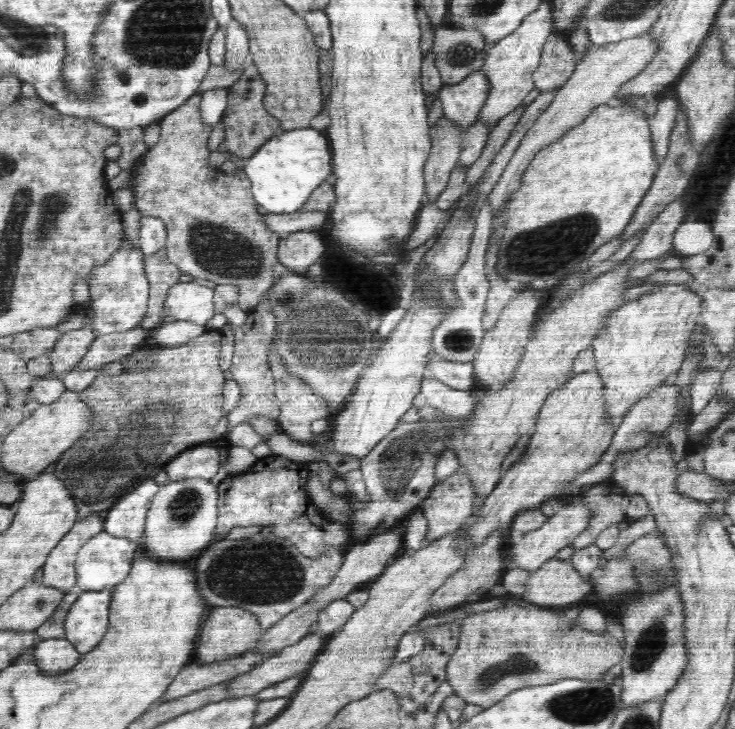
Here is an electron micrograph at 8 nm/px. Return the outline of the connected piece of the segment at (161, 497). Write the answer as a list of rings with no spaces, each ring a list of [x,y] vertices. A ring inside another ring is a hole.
[[[223,475],[210,480],[202,477],[181,481],[168,481],[159,488],[150,502],[146,514],[144,534],[140,536],[139,546],[149,558],[176,561],[176,558],[192,558],[202,548],[214,542],[213,534],[217,525],[217,488]]]

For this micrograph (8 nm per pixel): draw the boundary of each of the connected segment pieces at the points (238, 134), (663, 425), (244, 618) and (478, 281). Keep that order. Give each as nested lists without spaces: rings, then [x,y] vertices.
[[[253,64],[244,68],[239,79],[229,87],[228,108],[222,116],[221,122],[226,129],[226,138],[220,144],[218,152],[229,152],[240,159],[246,160],[274,136],[282,132],[281,123],[264,109],[265,80],[262,80],[258,69]]]
[[[674,380],[662,384],[648,398],[644,398],[644,402],[640,400],[638,404],[633,404],[628,410],[628,414],[620,420],[616,426],[612,444],[606,449],[606,452],[600,458],[601,461],[613,462],[620,453],[633,451],[634,449],[643,447],[650,437],[659,437],[674,422],[674,416],[678,412],[678,390],[674,384]]]
[[[214,607],[208,616],[208,624],[200,632],[200,642],[198,642],[193,661],[210,664],[239,657],[248,650],[254,650],[256,644],[262,639],[263,633],[264,630],[256,615],[237,607]]]
[[[486,202],[477,212],[473,221],[474,236],[472,236],[472,242],[470,242],[470,254],[453,278],[453,286],[458,293],[460,306],[450,310],[450,314],[446,315],[442,324],[436,327],[436,334],[432,338],[433,352],[438,357],[452,362],[472,362],[486,334],[482,324],[482,314],[484,314],[484,306],[488,290],[490,290],[490,281],[488,281],[485,272],[485,256],[491,240],[491,229],[493,228],[492,205]]]

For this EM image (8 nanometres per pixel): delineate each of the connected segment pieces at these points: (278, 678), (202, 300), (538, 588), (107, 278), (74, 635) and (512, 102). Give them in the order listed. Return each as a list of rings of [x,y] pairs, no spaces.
[[[320,633],[308,634],[297,644],[284,648],[278,654],[266,658],[247,673],[238,675],[234,682],[230,682],[230,688],[228,688],[230,698],[246,695],[256,695],[261,701],[282,697],[290,698],[302,684],[311,664],[325,648],[324,637]]]
[[[194,281],[173,284],[164,301],[161,316],[172,316],[206,326],[215,314],[213,289]]]
[[[547,560],[532,571],[526,583],[524,600],[536,606],[568,606],[593,592],[593,584],[583,579],[570,561]]]
[[[126,241],[114,252],[108,262],[94,268],[90,278],[90,299],[84,306],[85,314],[93,314],[93,330],[97,334],[126,332],[139,326],[147,315],[149,284],[144,272],[143,252],[140,248],[132,249]]]
[[[113,590],[84,591],[70,608],[65,620],[65,638],[78,653],[90,653],[100,642],[109,625]]]
[[[542,1],[534,12],[524,18],[521,25],[512,34],[494,43],[486,53],[481,71],[490,81],[490,90],[479,120],[485,122],[489,126],[489,130],[496,126],[500,118],[510,115],[510,112],[520,107],[530,90],[534,90],[533,74],[540,64],[542,48],[544,48],[546,40],[554,32],[550,5],[548,1]]]

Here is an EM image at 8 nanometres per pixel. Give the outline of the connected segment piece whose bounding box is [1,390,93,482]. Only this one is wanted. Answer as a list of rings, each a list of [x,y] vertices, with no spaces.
[[[66,390],[56,402],[48,405],[40,405],[33,413],[27,415],[24,420],[6,435],[1,444],[1,463],[5,473],[12,474],[9,478],[18,481],[33,479],[50,464],[56,462],[79,438],[83,432],[90,428],[93,412],[86,406],[75,391]]]

